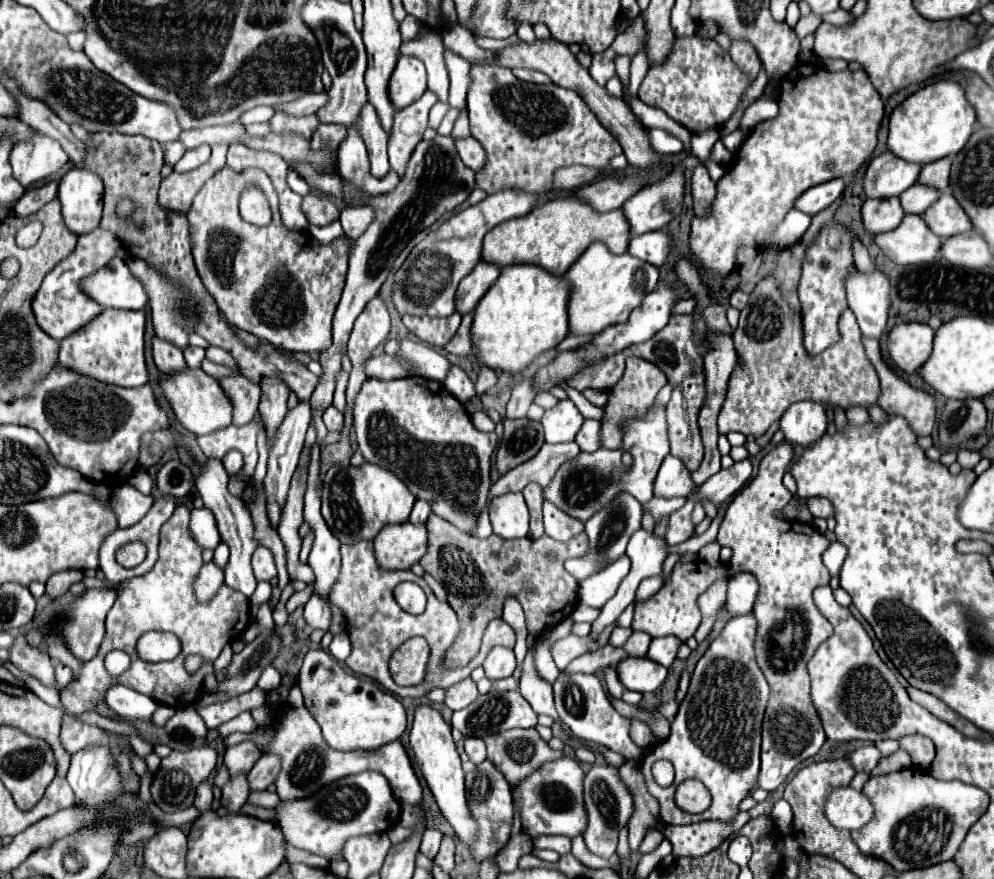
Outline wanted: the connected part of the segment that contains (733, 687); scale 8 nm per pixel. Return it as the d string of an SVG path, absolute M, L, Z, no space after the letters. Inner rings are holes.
M753 613L729 619L725 629L711 641L709 649L699 659L699 663L691 675L689 691L687 691L685 699L681 701L679 711L671 723L671 735L661 743L649 745L645 749L645 755L641 757L639 769L645 777L645 785L647 785L649 793L659 801L661 821L667 821L667 825L685 825L685 823L697 823L697 821L709 821L709 819L721 821L721 823L731 823L739 815L739 803L757 787L761 721L763 721L765 705L769 699L769 685L767 685L761 669L755 663L753 641L755 641L755 617L753 617ZM657 759L667 759L673 763L675 783L671 787L657 787L657 783L653 781L651 765ZM685 779L699 779L701 783L705 783L705 787L713 795L711 807L707 811L703 811L701 815L689 815L675 805L675 791L677 791L679 783L683 783Z

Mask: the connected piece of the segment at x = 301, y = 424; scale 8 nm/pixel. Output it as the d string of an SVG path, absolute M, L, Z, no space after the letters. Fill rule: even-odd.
M301 401L301 403L297 403L297 407L293 407L287 413L283 425L279 427L279 437L275 437L275 449L269 449L269 467L267 467L267 475L263 479L263 487L267 489L271 521L275 521L275 525L279 523L279 513L281 513L283 501L287 497L291 475L297 469L299 453L303 449L303 441L305 441L305 433L309 429L309 423L311 423L311 405L309 405L309 401Z

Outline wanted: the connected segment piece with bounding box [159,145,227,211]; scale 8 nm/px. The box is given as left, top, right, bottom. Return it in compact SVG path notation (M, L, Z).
M215 145L211 159L205 165L187 173L173 171L169 177L165 177L159 189L159 203L173 211L189 211L193 197L199 193L205 181L211 179L219 169L223 169L225 153L227 153L225 145Z

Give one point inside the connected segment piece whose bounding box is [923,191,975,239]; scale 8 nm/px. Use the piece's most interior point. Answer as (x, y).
(947, 218)

